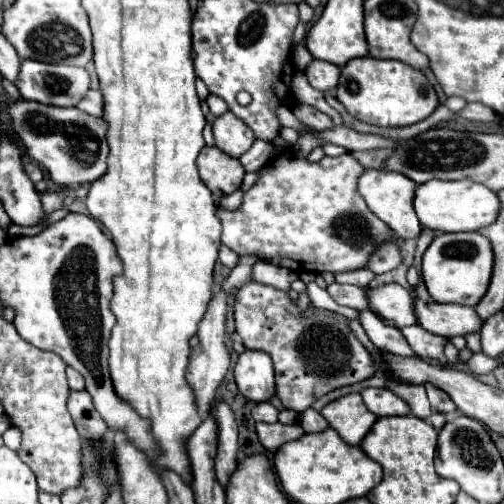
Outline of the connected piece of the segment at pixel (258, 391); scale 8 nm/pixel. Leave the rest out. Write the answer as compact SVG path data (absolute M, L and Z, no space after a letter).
M245 350L235 364L235 382L245 398L253 402L269 400L275 394L271 358L265 352Z

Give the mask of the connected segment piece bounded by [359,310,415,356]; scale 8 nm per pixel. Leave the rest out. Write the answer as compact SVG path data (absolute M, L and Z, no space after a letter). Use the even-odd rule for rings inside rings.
M359 310L359 322L361 322L363 330L367 332L369 340L377 348L399 354L399 356L415 356L415 352L409 348L403 334L397 328L383 324L381 318L377 314L373 314L371 310Z

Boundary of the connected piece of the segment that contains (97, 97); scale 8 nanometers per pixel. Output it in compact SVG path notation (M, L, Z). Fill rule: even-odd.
M89 90L89 94L85 94L83 102L79 102L77 108L87 112L87 114L91 114L91 116L101 116L101 112L103 112L101 92L99 90Z

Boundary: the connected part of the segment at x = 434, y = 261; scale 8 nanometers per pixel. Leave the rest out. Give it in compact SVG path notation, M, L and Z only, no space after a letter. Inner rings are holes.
M479 232L441 234L423 256L423 280L435 302L455 302L475 306L487 292L493 274L493 250L491 242Z

